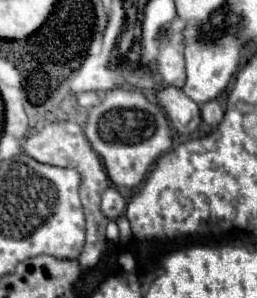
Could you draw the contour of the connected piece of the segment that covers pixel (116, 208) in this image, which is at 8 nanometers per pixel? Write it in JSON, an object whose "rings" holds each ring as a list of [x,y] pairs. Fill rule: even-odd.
{"rings":[[[111,187],[111,189],[107,189],[103,193],[101,209],[109,219],[117,219],[119,215],[123,215],[125,213],[125,205],[127,205],[127,201],[123,199],[123,195],[115,187]]]}

